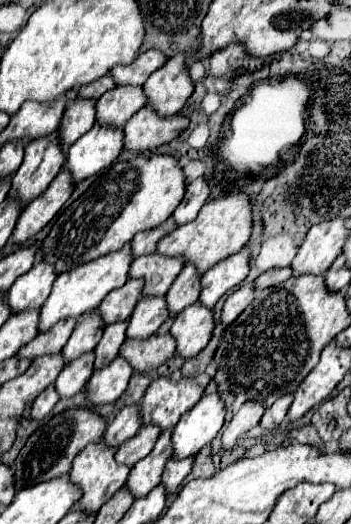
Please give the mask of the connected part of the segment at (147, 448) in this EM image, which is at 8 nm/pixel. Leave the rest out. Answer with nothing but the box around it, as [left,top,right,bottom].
[116,425,160,467]

